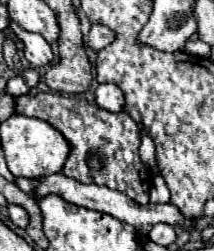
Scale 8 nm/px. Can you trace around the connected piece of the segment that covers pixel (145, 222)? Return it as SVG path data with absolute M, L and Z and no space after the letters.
M54 173L54 175L48 175L48 177L42 177L42 183L38 185L38 189L34 191L34 197L40 199L48 193L56 193L60 195L62 199L66 199L68 203L74 203L78 207L86 207L86 209L94 209L94 211L100 211L100 213L108 213L120 221L126 221L130 223L132 227L136 227L142 235L146 235L152 225L156 223L168 223L168 225L180 225L184 227L186 231L192 231L196 227L196 221L194 219L188 219L188 217L182 217L180 209L172 203L164 203L164 205L154 205L154 203L148 203L148 205L138 205L136 201L132 201L130 197L126 197L124 193L120 191L112 191L108 187L100 187L100 185L84 185L84 183L78 183L70 177L64 177L62 173Z

